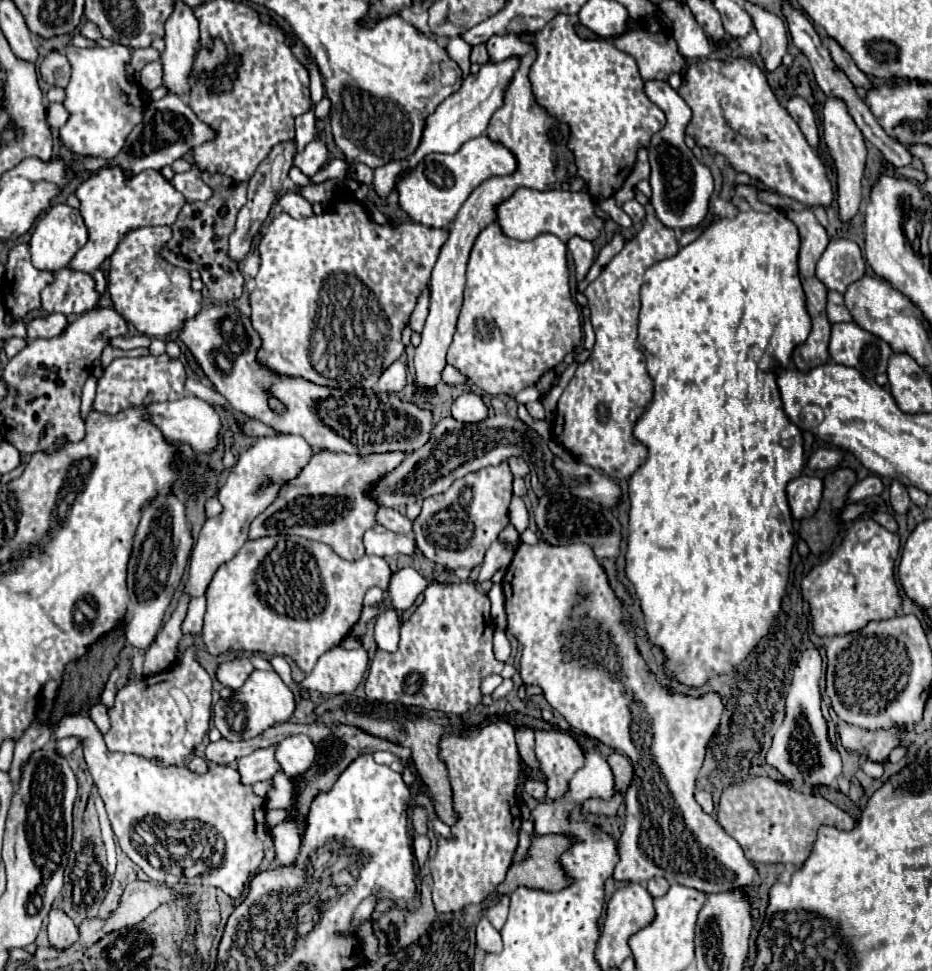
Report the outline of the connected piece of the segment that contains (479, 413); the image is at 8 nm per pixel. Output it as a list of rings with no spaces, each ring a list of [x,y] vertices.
[[[465,392],[453,400],[451,414],[459,422],[481,422],[483,418],[487,418],[487,406],[481,400],[481,396],[473,392]]]

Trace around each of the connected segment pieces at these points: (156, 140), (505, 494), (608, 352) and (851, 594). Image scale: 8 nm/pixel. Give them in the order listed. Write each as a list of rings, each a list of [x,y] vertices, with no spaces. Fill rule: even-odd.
[[[167,94],[165,98],[157,100],[157,102],[149,102],[145,108],[145,116],[141,120],[141,124],[137,124],[133,128],[133,132],[127,136],[127,144],[123,146],[123,150],[113,158],[113,160],[103,160],[103,158],[85,158],[83,162],[69,162],[71,170],[89,170],[89,172],[97,172],[103,164],[111,162],[111,164],[119,164],[125,170],[131,170],[133,174],[147,170],[147,168],[155,168],[161,170],[167,164],[173,164],[175,160],[179,160],[181,156],[185,156],[189,150],[213,140],[217,136],[217,132],[201,122],[197,118],[197,114],[189,108],[189,104],[185,104],[185,100],[177,94]]]
[[[501,462],[497,468],[481,468],[479,472],[471,472],[455,480],[443,494],[427,498],[419,518],[413,522],[413,532],[421,554],[451,572],[457,568],[479,566],[491,542],[497,540],[499,532],[509,522],[507,512],[513,496],[511,482],[513,474],[507,462]]]
[[[651,204],[645,206],[645,212],[643,230],[627,240],[623,250],[585,288],[597,340],[587,362],[577,366],[575,376],[561,394],[553,422],[555,440],[567,448],[575,460],[603,470],[613,480],[627,480],[647,456],[645,444],[633,440],[635,422],[653,398],[653,382],[645,368],[645,356],[635,344],[643,274],[653,264],[675,256],[679,250],[675,232],[653,216]]]
[[[871,516],[857,520],[845,534],[845,542],[833,556],[815,566],[801,582],[803,598],[811,604],[811,618],[817,636],[841,636],[861,630],[871,620],[897,616],[901,610],[901,592],[895,582],[895,558],[899,554],[899,536],[885,530]]]

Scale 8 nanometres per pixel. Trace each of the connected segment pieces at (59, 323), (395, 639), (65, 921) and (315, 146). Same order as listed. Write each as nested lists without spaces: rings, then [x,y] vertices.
[[[47,314],[47,316],[35,316],[27,322],[27,336],[29,340],[35,338],[53,338],[61,334],[67,326],[65,314]]]
[[[385,610],[383,614],[377,616],[375,622],[375,642],[379,650],[385,652],[395,652],[399,644],[399,626],[401,620],[395,610]]]
[[[51,910],[49,914],[49,942],[55,950],[65,950],[69,946],[73,946],[79,940],[79,930],[73,924],[73,920],[61,912],[61,910]]]
[[[315,138],[305,146],[303,152],[299,152],[293,160],[293,166],[297,166],[305,176],[313,176],[325,162],[329,160],[327,148],[323,138]]]

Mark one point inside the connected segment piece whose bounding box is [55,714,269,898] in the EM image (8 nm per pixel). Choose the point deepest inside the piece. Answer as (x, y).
(133, 788)

